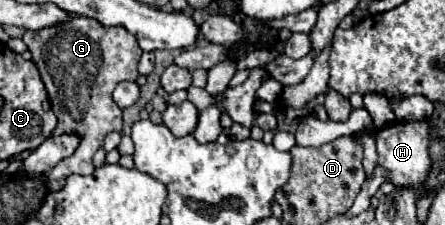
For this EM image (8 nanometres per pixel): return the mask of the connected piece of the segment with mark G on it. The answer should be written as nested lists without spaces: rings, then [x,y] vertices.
[[[75,16],[61,26],[29,30],[25,32],[23,42],[33,54],[33,62],[41,72],[53,112],[59,118],[53,136],[75,134],[81,138],[75,154],[61,160],[47,174],[49,190],[61,190],[67,176],[93,174],[95,166],[91,158],[103,146],[103,138],[113,130],[121,132],[121,108],[113,102],[111,94],[119,82],[137,80],[137,62],[143,50],[137,46],[133,34],[129,34],[123,26],[103,26],[95,18],[85,16]]]

